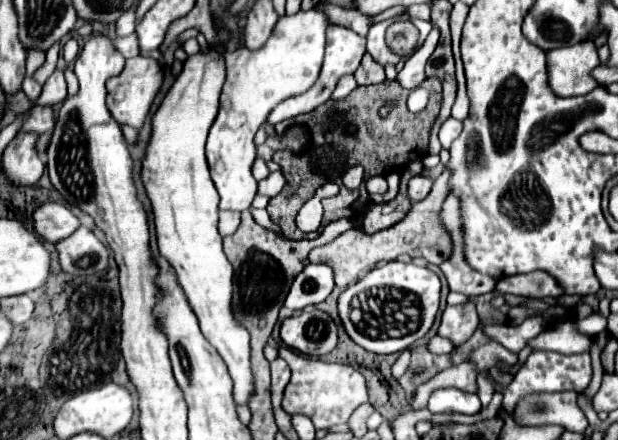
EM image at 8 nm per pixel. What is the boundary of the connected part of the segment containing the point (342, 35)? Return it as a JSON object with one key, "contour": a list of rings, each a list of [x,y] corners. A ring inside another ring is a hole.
{"contour":[[[329,24],[327,28],[327,48],[325,48],[325,62],[323,62],[323,68],[321,68],[321,74],[319,74],[319,80],[315,82],[315,86],[305,92],[303,96],[293,96],[293,98],[287,98],[285,102],[281,102],[279,106],[275,106],[275,110],[269,114],[267,122],[271,126],[287,120],[287,118],[293,118],[293,116],[299,116],[299,114],[307,114],[311,110],[315,110],[317,106],[325,104],[335,86],[337,86],[337,80],[343,76],[343,74],[353,74],[357,68],[359,68],[359,62],[361,62],[361,56],[365,54],[365,38],[361,38],[359,34],[351,32],[349,28],[343,28],[343,26],[335,26],[335,24]]]}

